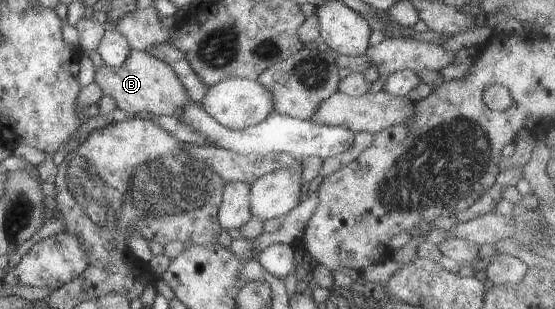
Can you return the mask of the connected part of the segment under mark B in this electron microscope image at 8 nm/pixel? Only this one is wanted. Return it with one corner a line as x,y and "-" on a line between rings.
130,49
120,66
112,68
103,64
94,69
93,82
100,87
103,95
111,96
115,106
124,110
129,117
170,115
182,120
181,110
191,101
171,66
146,51

